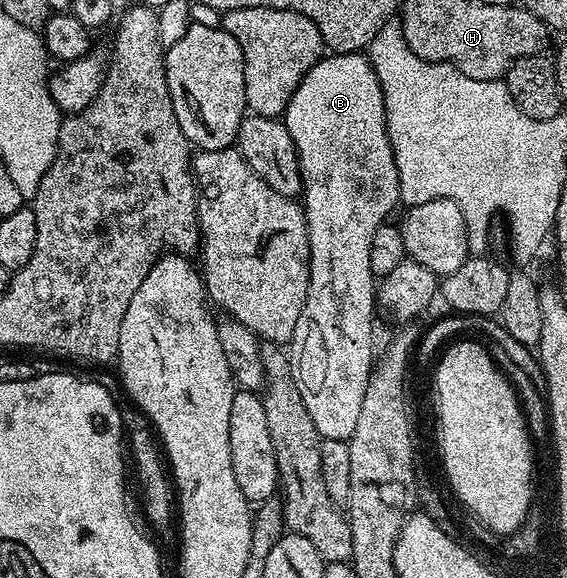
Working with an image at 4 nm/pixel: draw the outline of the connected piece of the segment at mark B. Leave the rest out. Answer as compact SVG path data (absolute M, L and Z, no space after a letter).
M328 53L301 77L301 83L290 97L289 105L282 116L282 122L290 133L296 156L300 162L300 177L304 180L302 206L304 217L308 220L308 240L310 241L310 265L308 266L308 292L306 305L302 305L302 317L298 317L298 325L294 325L294 333L290 340L288 364L294 377L294 385L298 385L298 393L302 393L302 402L306 404L306 413L310 413L310 421L318 429L321 439L349 439L354 433L354 425L358 425L358 413L362 413L362 397L366 397L368 378L372 376L374 351L372 355L372 305L378 301L378 291L374 286L374 276L370 269L370 245L374 233L385 222L384 219L396 203L401 202L398 169L394 161L392 146L388 141L388 126L384 112L384 94L380 82L374 72L372 63L364 53Z

